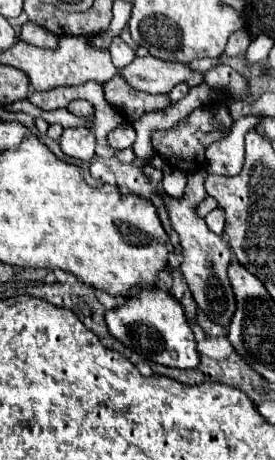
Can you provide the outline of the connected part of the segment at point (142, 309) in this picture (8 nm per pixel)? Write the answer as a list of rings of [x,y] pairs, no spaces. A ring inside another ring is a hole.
[[[142,287],[138,295],[128,297],[122,307],[106,311],[104,319],[114,339],[124,343],[126,347],[134,347],[134,351],[148,361],[178,369],[194,369],[200,361],[184,307],[160,287]]]

